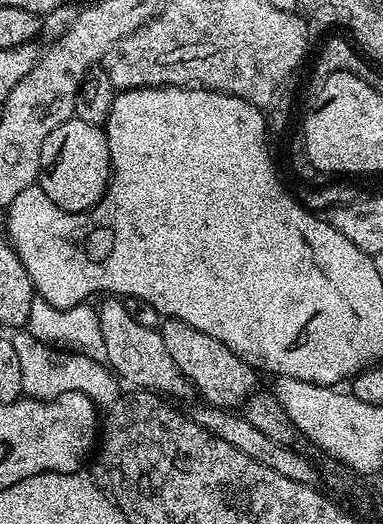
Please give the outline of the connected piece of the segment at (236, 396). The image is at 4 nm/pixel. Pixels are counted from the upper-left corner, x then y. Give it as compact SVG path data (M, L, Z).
M165 319L160 324L158 331L162 342L166 342L166 350L170 354L170 358L174 358L174 362L178 362L178 370L182 370L184 377L192 384L193 389L198 393L199 398L205 405L212 405L227 410L236 410L243 405L244 401L257 391L258 373L246 362L242 362L238 358L238 354L234 354L234 350L230 350L230 346L226 346L222 342L218 342L218 338L210 338L210 334L202 334L202 330L194 330L194 326L190 326L181 320Z

